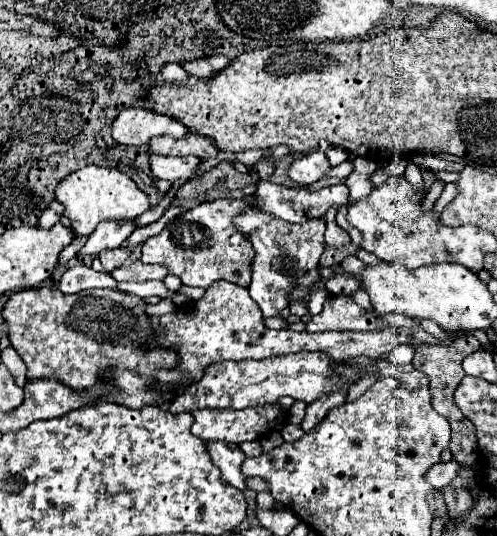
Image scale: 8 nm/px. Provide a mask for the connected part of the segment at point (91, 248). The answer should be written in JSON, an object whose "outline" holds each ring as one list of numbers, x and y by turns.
{"outline":[[131,220,123,222,101,222,95,232,89,236,85,246,79,250,79,256,87,254,99,254,101,250,107,248,119,248,123,240,129,238,129,234,135,230,135,224]]}

